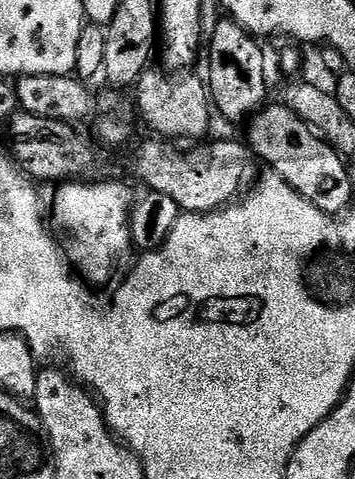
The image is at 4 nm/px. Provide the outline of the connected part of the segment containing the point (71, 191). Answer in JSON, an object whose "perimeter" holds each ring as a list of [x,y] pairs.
{"perimeter":[[[97,179],[95,182],[64,182],[60,188],[50,196],[50,220],[53,225],[57,224],[68,237],[63,237],[62,247],[79,279],[89,285],[108,284],[112,279],[117,279],[116,271],[120,263],[128,256],[128,251],[133,251],[132,243],[132,217],[134,205],[138,199],[137,193],[132,193],[128,184],[120,180]]]}

